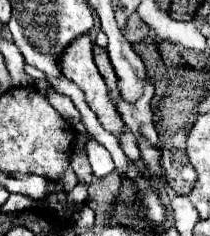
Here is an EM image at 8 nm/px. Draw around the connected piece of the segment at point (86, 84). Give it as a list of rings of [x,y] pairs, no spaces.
[[[89,34],[75,38],[61,54],[59,68],[65,78],[75,82],[85,92],[85,100],[89,108],[97,114],[101,126],[113,132],[115,136],[119,136],[123,122],[115,110],[113,100],[109,98],[105,80],[101,78],[101,74],[97,74],[97,66],[93,62],[91,50],[93,50],[93,42]]]

